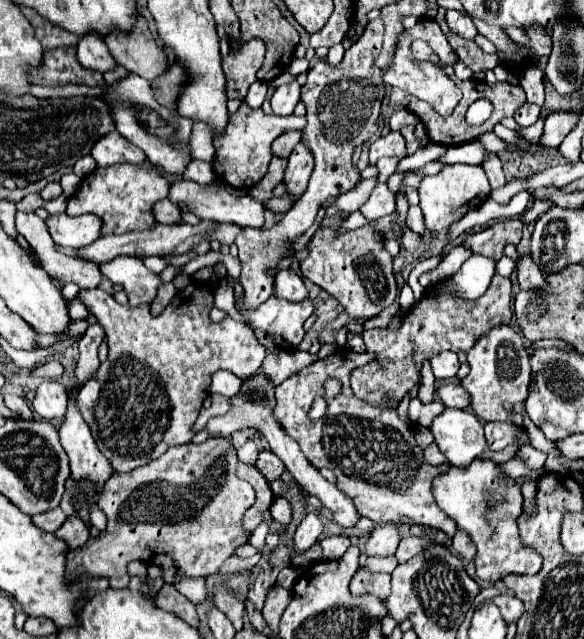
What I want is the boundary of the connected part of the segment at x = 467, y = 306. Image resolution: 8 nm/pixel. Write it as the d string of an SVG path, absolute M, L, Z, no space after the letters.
M498 273L494 275L492 285L486 291L486 295L482 295L476 301L454 299L448 293L438 295L440 289L442 289L442 283L426 289L426 297L404 317L400 331L368 329L362 333L362 337L368 345L368 351L376 353L378 361L356 367L350 373L352 391L358 399L364 399L368 403L380 403L386 399L398 401L418 383L418 369L422 367L422 361L426 361L432 355L438 355L442 351L468 353L470 347L474 347L474 343L486 331L490 331L490 327L510 323L512 283L510 283L510 279L500 277Z

